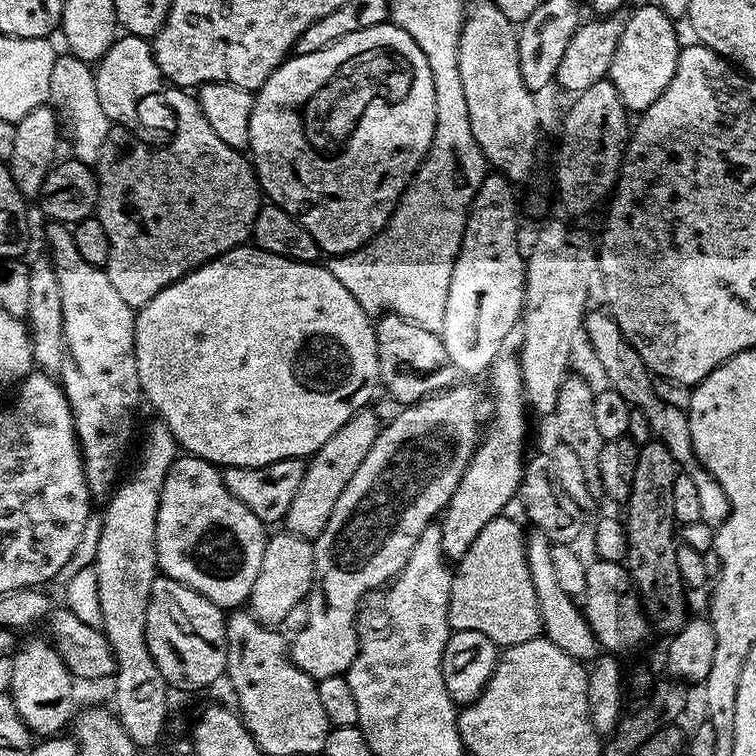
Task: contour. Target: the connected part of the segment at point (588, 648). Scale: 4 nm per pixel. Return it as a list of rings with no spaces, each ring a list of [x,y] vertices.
[[[534,527],[527,529],[524,538],[524,549],[526,550],[526,562],[530,570],[530,578],[534,582],[534,592],[538,598],[540,626],[543,635],[550,642],[554,642],[554,646],[558,646],[558,650],[570,654],[581,662],[591,662],[598,655],[596,635],[591,626],[588,625],[588,621],[584,619],[577,597],[568,596],[566,590],[562,590],[562,586],[558,586],[554,561],[552,555],[550,555],[552,546],[552,540],[546,538],[546,534],[542,534],[542,530]]]

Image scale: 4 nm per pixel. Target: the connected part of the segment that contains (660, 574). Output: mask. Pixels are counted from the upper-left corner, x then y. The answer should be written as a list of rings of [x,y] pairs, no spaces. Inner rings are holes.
[[[652,438],[647,444],[639,445],[638,470],[634,470],[634,486],[630,498],[626,502],[628,516],[626,527],[628,529],[628,554],[626,567],[631,575],[633,585],[642,601],[642,607],[651,623],[660,628],[665,628],[668,634],[683,627],[690,619],[688,613],[688,596],[682,574],[679,572],[677,558],[678,525],[672,517],[674,506],[674,478],[678,475],[678,465],[667,445],[663,441]]]

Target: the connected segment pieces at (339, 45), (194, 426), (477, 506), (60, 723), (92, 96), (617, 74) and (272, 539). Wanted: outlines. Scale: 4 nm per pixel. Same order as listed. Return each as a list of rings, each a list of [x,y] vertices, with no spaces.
[[[385,22],[378,26],[370,26],[366,30],[358,30],[354,34],[346,34],[338,42],[318,50],[314,54],[292,54],[283,64],[278,65],[274,74],[266,78],[266,82],[255,93],[250,114],[250,163],[256,170],[256,178],[260,181],[261,193],[271,203],[291,214],[298,223],[318,242],[321,253],[332,256],[343,256],[367,244],[369,240],[382,231],[394,214],[402,194],[412,181],[412,176],[419,170],[420,164],[432,145],[434,126],[436,125],[436,107],[434,106],[434,74],[430,74],[430,62],[426,62],[426,54],[414,42],[406,30],[396,24]]]
[[[241,246],[239,248],[231,248],[226,254],[222,254],[218,258],[214,258],[210,262],[206,262],[201,268],[195,268],[192,272],[188,272],[181,280],[175,280],[170,286],[166,286],[158,294],[154,294],[154,298],[150,298],[150,302],[146,302],[144,307],[136,312],[136,366],[138,368],[138,378],[140,379],[140,390],[145,401],[152,403],[152,408],[157,412],[159,419],[168,427],[172,437],[176,439],[177,445],[187,455],[197,456],[206,462],[217,466],[229,468],[230,466],[250,466],[251,468],[261,468],[267,464],[273,464],[279,460],[286,458],[311,458],[311,456],[324,445],[327,440],[332,437],[335,432],[342,430],[342,426],[346,426],[346,422],[350,422],[350,418],[355,412],[361,408],[369,407],[370,401],[364,396],[356,396],[359,392],[364,392],[373,383],[379,381],[380,371],[378,370],[378,346],[376,345],[376,325],[373,317],[366,310],[362,310],[362,306],[354,298],[354,294],[350,294],[350,290],[346,290],[346,286],[342,286],[342,282],[338,282],[338,278],[334,278],[334,274],[323,263],[313,262],[307,264],[301,260],[291,260],[285,256],[278,254],[270,254],[266,250],[255,246]]]
[[[509,354],[496,357],[486,379],[492,383],[490,392],[490,412],[492,421],[487,421],[480,443],[477,444],[472,461],[466,466],[450,502],[438,520],[442,534],[442,550],[449,561],[458,562],[470,550],[474,538],[486,522],[501,515],[504,508],[519,493],[520,480],[524,477],[526,451],[524,452],[524,435],[528,432],[528,420],[524,417],[526,401],[524,399],[524,369],[521,361]]]
[[[47,639],[28,640],[23,644],[24,641],[10,660],[12,663],[10,695],[29,732],[40,738],[52,738],[63,733],[60,731],[67,724],[69,727],[73,719],[72,684],[74,685],[74,677]]]
[[[69,52],[61,53],[57,55],[53,73],[50,74],[50,90],[49,99],[58,104],[57,109],[63,121],[65,118],[68,124],[73,159],[89,166],[95,165],[101,150],[109,141],[108,134],[112,128],[112,121],[106,118],[102,106],[99,105],[95,73],[89,68],[87,61],[80,60]]]
[[[644,4],[633,10],[624,20],[622,38],[618,50],[614,50],[614,62],[610,62],[607,79],[618,90],[624,107],[632,114],[643,114],[670,86],[674,70],[678,70],[678,58],[682,41],[676,37],[672,20],[656,4]]]
[[[280,530],[277,536],[269,535],[264,541],[262,570],[258,570],[258,578],[254,578],[252,593],[246,601],[254,619],[259,624],[280,626],[295,604],[307,601],[313,574],[314,558],[309,541],[287,530]]]

